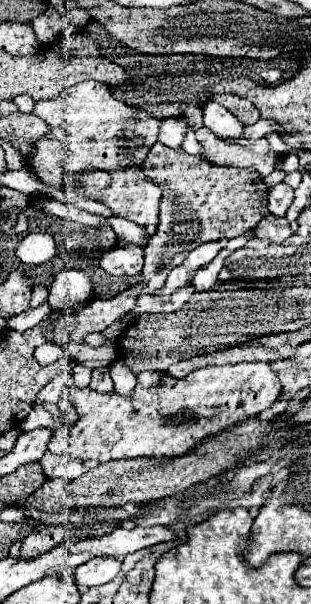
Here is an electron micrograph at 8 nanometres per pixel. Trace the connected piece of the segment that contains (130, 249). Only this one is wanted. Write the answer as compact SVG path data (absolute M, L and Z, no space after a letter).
M120 241L114 249L102 253L98 257L98 261L100 261L98 265L114 277L132 277L132 275L142 273L144 253L142 253L140 245Z

